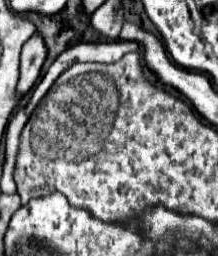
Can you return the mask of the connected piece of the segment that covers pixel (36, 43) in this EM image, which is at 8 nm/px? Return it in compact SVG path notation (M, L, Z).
M33 34L23 50L21 50L21 64L19 64L19 84L17 84L17 92L19 94L27 94L31 90L31 86L35 84L39 70L43 66L47 58L47 48L45 42L39 34Z

